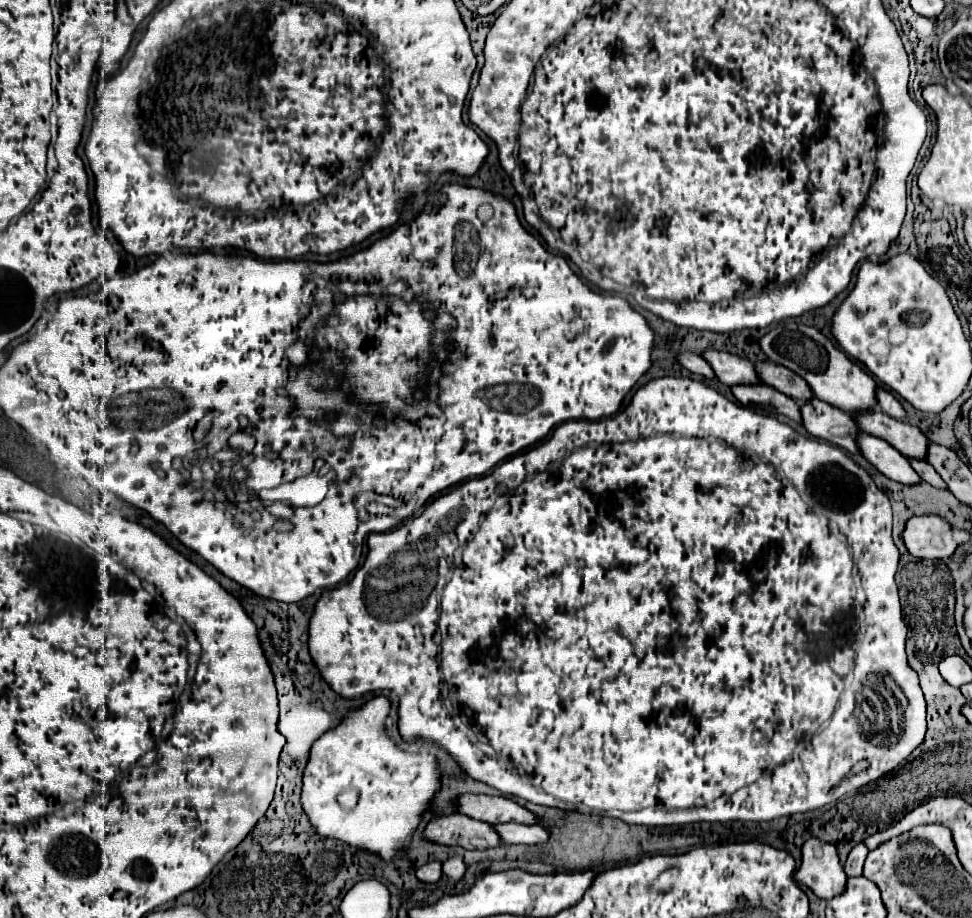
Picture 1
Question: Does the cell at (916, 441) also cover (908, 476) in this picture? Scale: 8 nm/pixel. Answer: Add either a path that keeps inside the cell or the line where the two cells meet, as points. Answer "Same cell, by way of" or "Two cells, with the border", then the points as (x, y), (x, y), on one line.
Two cells, with the border (861, 431), (885, 440), (890, 446), (899, 450), (909, 459)

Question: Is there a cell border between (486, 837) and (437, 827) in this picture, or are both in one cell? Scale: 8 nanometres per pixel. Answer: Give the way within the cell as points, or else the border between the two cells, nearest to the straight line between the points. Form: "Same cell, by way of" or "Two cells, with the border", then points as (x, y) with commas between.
Same cell, by way of (460, 824)

